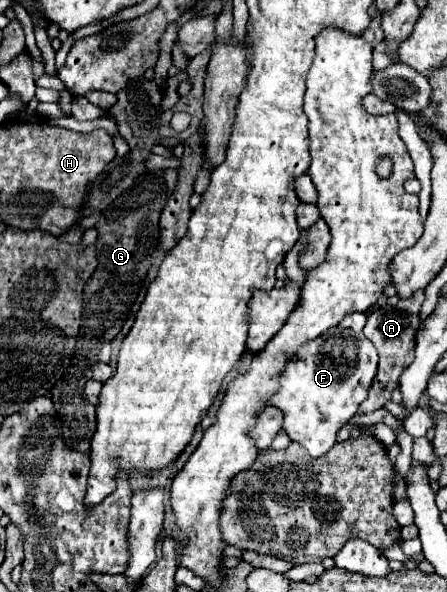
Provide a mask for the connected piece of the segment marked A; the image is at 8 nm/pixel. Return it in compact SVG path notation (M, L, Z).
M421 290L415 292L407 300L399 300L395 306L381 306L369 314L363 332L367 334L367 338L375 344L375 348L379 352L379 372L375 376L371 390L369 390L367 400L363 402L363 406L359 406L361 414L383 408L383 404L387 400L391 400L391 392L399 386L399 374L411 362L413 350L415 350L415 334L417 334L417 326L421 322L419 320L419 302L423 302Z

